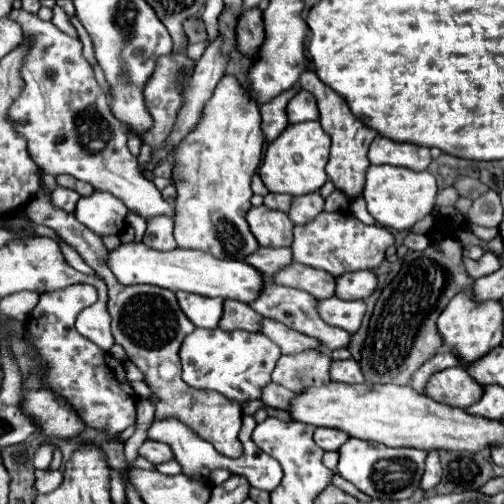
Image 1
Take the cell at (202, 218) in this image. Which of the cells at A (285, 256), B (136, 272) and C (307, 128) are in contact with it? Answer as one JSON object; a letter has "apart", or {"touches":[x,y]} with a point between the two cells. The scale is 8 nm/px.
{"A":{"touches":[250,253]},"B":{"touches":[209,253]},"C":{"touches":[260,161]}}

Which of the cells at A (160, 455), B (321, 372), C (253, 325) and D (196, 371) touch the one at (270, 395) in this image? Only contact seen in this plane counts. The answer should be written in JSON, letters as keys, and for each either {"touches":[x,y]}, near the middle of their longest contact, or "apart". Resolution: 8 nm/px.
{"A":"apart","B":{"touches":[284,386]},"C":"apart","D":{"touches":[263,388]}}

